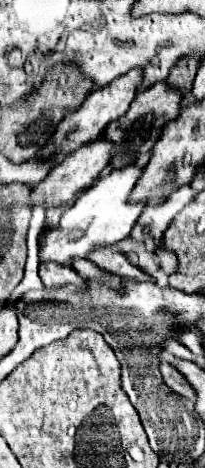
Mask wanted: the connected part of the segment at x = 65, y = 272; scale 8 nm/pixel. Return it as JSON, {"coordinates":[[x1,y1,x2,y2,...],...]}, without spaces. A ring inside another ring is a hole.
{"coordinates":[[54,262,40,264,40,278,42,278,46,288,76,286,78,290,86,290,86,280,70,266,58,266]]}

